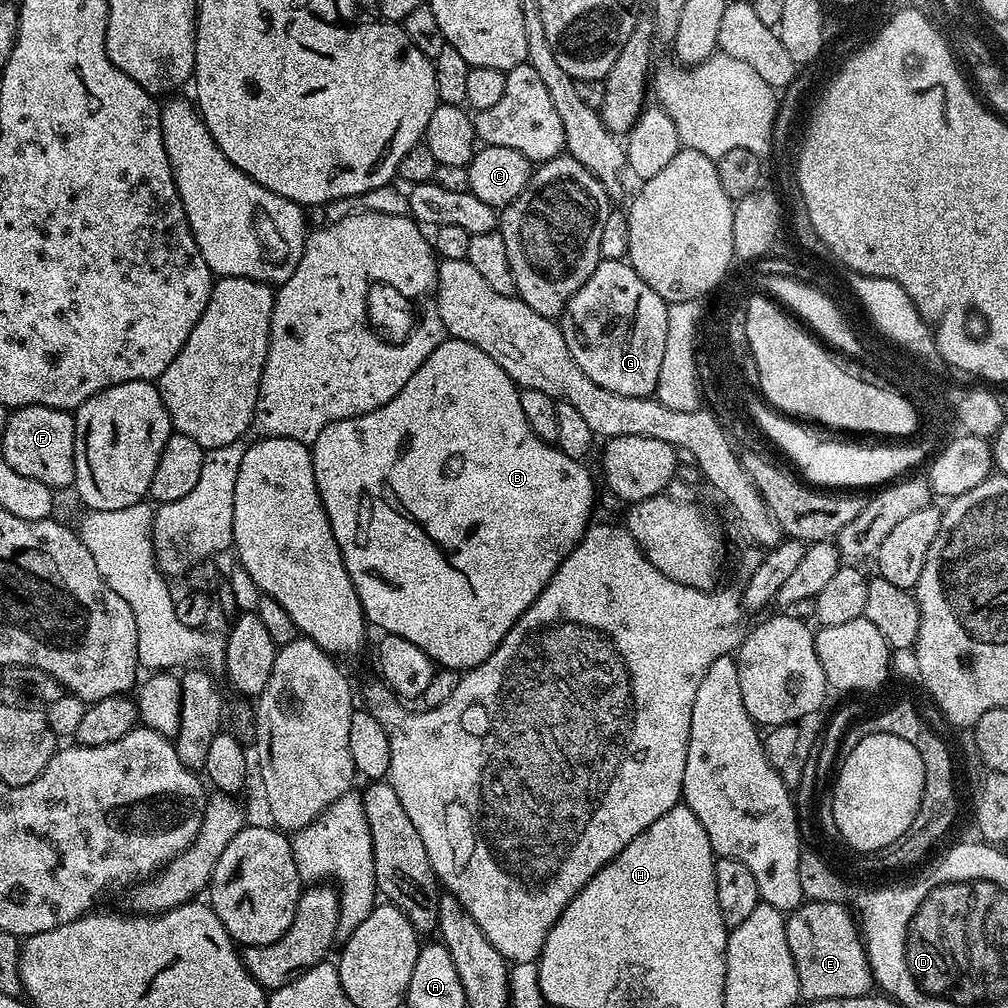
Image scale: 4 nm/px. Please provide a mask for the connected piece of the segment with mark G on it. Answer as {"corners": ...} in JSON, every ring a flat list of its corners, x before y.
{"corners":[[601,260,600,265,570,298,558,323,566,338,566,346,578,366,598,386,623,396,651,397,656,391,658,370,662,370,662,354,666,354,666,326,669,301,663,300,624,260]]}

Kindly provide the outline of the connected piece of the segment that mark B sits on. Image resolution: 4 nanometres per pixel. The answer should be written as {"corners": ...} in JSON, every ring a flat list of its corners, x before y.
{"corners":[[445,338,434,354,430,354,430,358,414,370,414,378,410,378,410,382,406,382,404,389,390,398,386,406,326,426,326,430,322,430,322,434,318,434,316,441,310,445,316,485,330,518,338,550,362,602,365,621,371,627,373,624,376,628,384,628,380,630,389,636,401,636,406,638,406,642,414,642,418,650,431,658,433,665,457,674,476,668,490,658,500,639,516,625,518,618,522,618,538,594,542,594,560,563,588,531,593,519,596,484,591,474,583,468,585,465,581,461,570,458,555,443,534,434,530,422,526,422,526,414,522,414,520,393,521,389,512,383,490,354,482,354,482,350,478,350,478,346,470,346,470,342]]}

